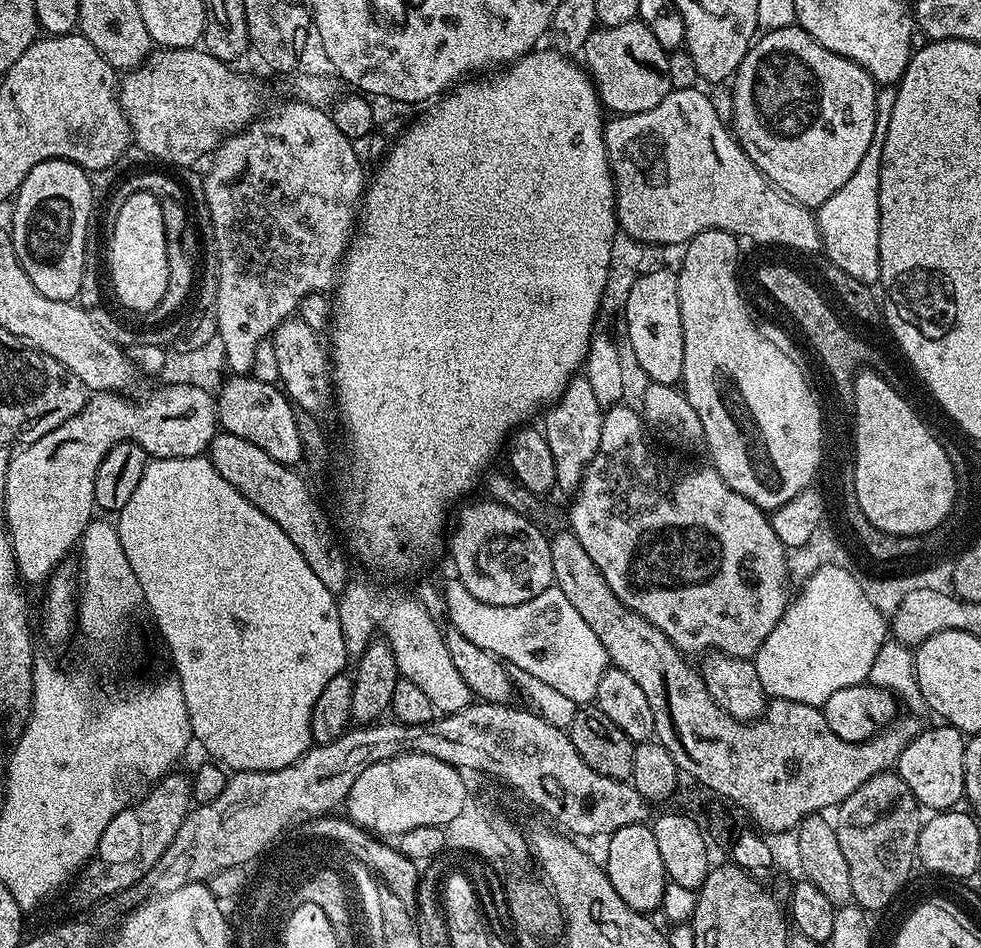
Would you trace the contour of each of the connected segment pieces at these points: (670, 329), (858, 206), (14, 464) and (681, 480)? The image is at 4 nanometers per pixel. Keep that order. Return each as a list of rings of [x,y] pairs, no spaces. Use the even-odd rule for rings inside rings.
[[[666,269],[647,273],[633,283],[628,289],[624,300],[624,328],[628,331],[628,344],[632,347],[632,356],[636,364],[654,384],[675,385],[682,377],[682,362],[684,361],[684,343],[682,342],[682,310],[678,302],[677,273]]]
[[[881,84],[877,87],[876,90],[876,117],[874,118],[874,138],[870,138],[870,150],[866,150],[866,154],[862,158],[862,162],[858,162],[858,170],[854,170],[854,174],[850,174],[850,182],[846,182],[845,186],[842,186],[840,190],[836,192],[836,200],[848,200],[848,202],[844,202],[846,204],[846,210],[850,212],[850,218],[846,218],[846,222],[844,222],[844,218],[842,218],[842,226],[840,226],[840,246],[842,246],[842,250],[840,250],[840,267],[839,271],[844,275],[848,270],[856,270],[854,268],[854,264],[858,262],[858,272],[862,274],[862,272],[870,272],[870,276],[866,274],[866,276],[860,276],[860,278],[870,278],[870,280],[875,280],[876,282],[879,281],[879,274],[880,274],[880,255],[878,254],[878,234],[880,233],[880,211],[878,210],[878,186],[880,185],[880,159],[882,158],[882,146],[886,146],[886,130],[890,126],[890,117],[894,111],[894,101],[898,98],[898,90],[896,89],[896,84]],[[844,244],[846,244],[846,258],[852,258],[852,254],[848,254],[848,252],[856,252],[854,256],[858,258],[858,260],[854,260],[854,264],[852,264],[852,260],[846,260],[846,264],[844,264]]]
[[[164,384],[160,386],[153,396],[148,396],[145,400],[123,400],[125,397],[118,392],[93,392],[85,399],[84,408],[74,418],[70,418],[66,422],[62,422],[62,426],[58,426],[54,430],[50,430],[50,434],[46,434],[42,438],[38,438],[32,444],[25,444],[19,449],[20,453],[17,456],[13,455],[8,462],[8,469],[6,470],[6,486],[2,489],[2,496],[4,496],[4,512],[2,512],[3,519],[8,522],[8,538],[12,543],[12,550],[14,558],[16,559],[16,566],[18,569],[18,576],[21,581],[36,584],[47,581],[48,577],[53,572],[61,567],[60,564],[64,560],[64,555],[67,554],[71,548],[75,549],[80,543],[80,537],[83,536],[86,526],[91,524],[94,519],[94,505],[96,499],[94,498],[94,474],[98,470],[98,466],[102,462],[102,458],[106,458],[106,454],[118,442],[123,440],[133,440],[138,446],[142,446],[142,450],[147,452],[149,457],[165,460],[166,458],[186,458],[187,456],[203,456],[211,449],[212,439],[215,438],[218,431],[218,421],[216,419],[216,401],[213,393],[206,389],[200,389],[194,385],[172,385]]]
[[[621,402],[614,407],[607,409],[602,422],[602,442],[598,442],[598,454],[586,466],[584,477],[580,483],[580,488],[574,493],[576,500],[572,504],[572,509],[568,512],[570,530],[582,542],[582,550],[590,554],[590,559],[594,561],[594,566],[606,578],[606,586],[614,590],[616,597],[625,604],[630,612],[636,612],[646,622],[658,626],[670,642],[678,651],[687,654],[689,657],[699,657],[701,654],[713,652],[725,652],[731,656],[743,656],[745,658],[755,657],[757,650],[766,642],[766,634],[778,626],[782,614],[788,609],[790,603],[790,592],[788,596],[788,556],[785,546],[778,542],[778,534],[774,534],[772,521],[766,515],[765,509],[754,506],[750,498],[742,498],[721,478],[716,469],[711,466],[705,468],[675,468],[672,464],[667,464],[658,453],[652,449],[652,444],[648,441],[649,429],[646,421],[639,411],[627,408],[627,403]]]

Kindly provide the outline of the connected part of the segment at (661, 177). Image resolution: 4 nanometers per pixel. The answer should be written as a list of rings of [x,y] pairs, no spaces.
[[[676,86],[666,94],[666,98],[662,98],[662,102],[658,102],[658,106],[654,106],[654,110],[642,110],[642,114],[630,114],[629,116],[613,115],[604,125],[604,145],[608,151],[608,165],[612,171],[612,180],[616,184],[616,223],[621,233],[636,239],[640,243],[688,243],[698,234],[702,234],[711,228],[717,228],[737,238],[741,238],[745,233],[752,233],[752,236],[759,237],[760,240],[774,240],[778,246],[783,244],[799,245],[810,254],[821,251],[821,233],[813,209],[805,208],[798,201],[785,196],[776,185],[771,184],[760,173],[758,166],[754,166],[754,162],[750,162],[750,158],[742,150],[740,143],[736,141],[736,137],[730,131],[725,117],[723,120],[720,117],[719,110],[712,105],[711,98],[706,93],[699,92],[696,88]]]

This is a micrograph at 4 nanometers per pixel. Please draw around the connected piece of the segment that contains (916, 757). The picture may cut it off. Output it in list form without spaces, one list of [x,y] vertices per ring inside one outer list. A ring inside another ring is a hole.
[[[939,726],[940,728],[925,727],[902,750],[900,757],[896,759],[895,771],[910,786],[917,805],[931,810],[933,813],[947,812],[955,809],[959,800],[965,799],[964,779],[964,742],[965,733],[951,726]]]

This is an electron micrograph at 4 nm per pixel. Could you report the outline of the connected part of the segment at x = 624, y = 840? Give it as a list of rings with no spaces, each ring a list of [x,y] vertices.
[[[647,823],[622,826],[607,837],[608,861],[602,867],[608,873],[610,886],[618,890],[618,898],[626,902],[636,912],[652,914],[664,903],[664,892],[668,889],[669,879],[662,866],[662,853],[654,843],[654,834]]]

